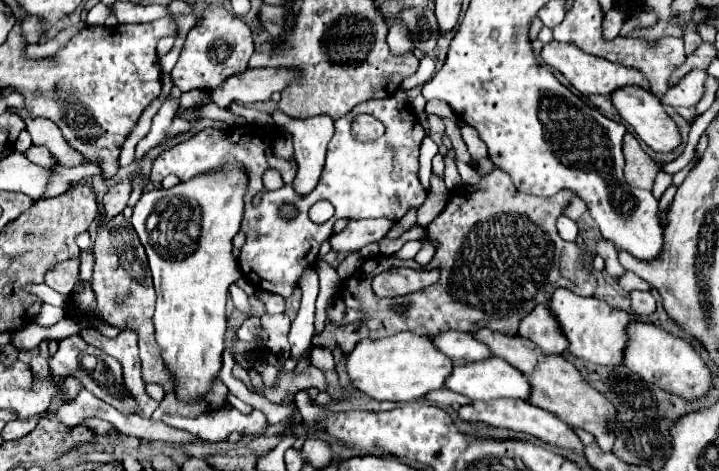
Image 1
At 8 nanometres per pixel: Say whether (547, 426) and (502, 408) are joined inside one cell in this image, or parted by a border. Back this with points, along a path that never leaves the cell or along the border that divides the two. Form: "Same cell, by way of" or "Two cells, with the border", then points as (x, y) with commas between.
Same cell, by way of (526, 411)

